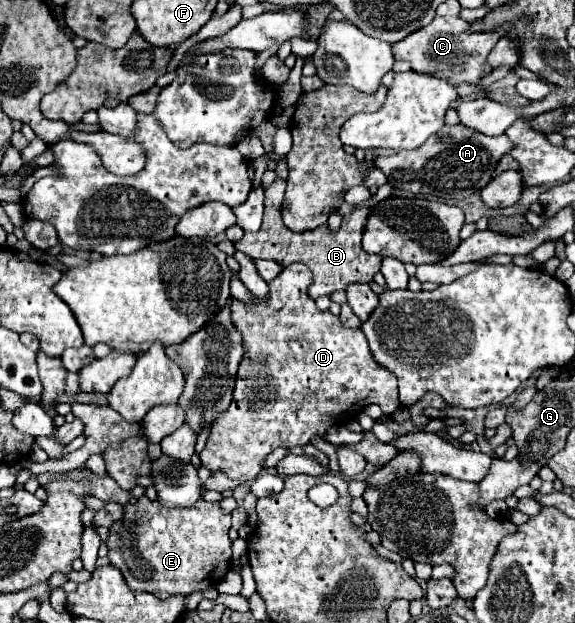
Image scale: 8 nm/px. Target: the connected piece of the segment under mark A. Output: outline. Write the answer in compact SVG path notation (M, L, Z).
M444 125L434 137L430 137L418 149L398 151L388 157L376 157L374 165L386 173L388 183L394 189L460 199L470 193L480 193L480 189L484 189L484 185L488 185L494 179L494 171L502 155L510 153L512 149L514 143L506 135L488 137L464 125Z

